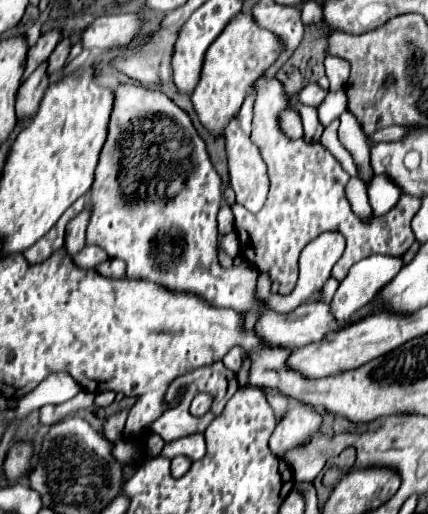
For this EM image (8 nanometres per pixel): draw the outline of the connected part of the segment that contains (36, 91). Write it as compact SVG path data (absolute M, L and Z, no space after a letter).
M42 63L18 89L16 95L16 117L20 123L32 119L40 107L40 101L50 85L50 79L46 75L46 63Z

